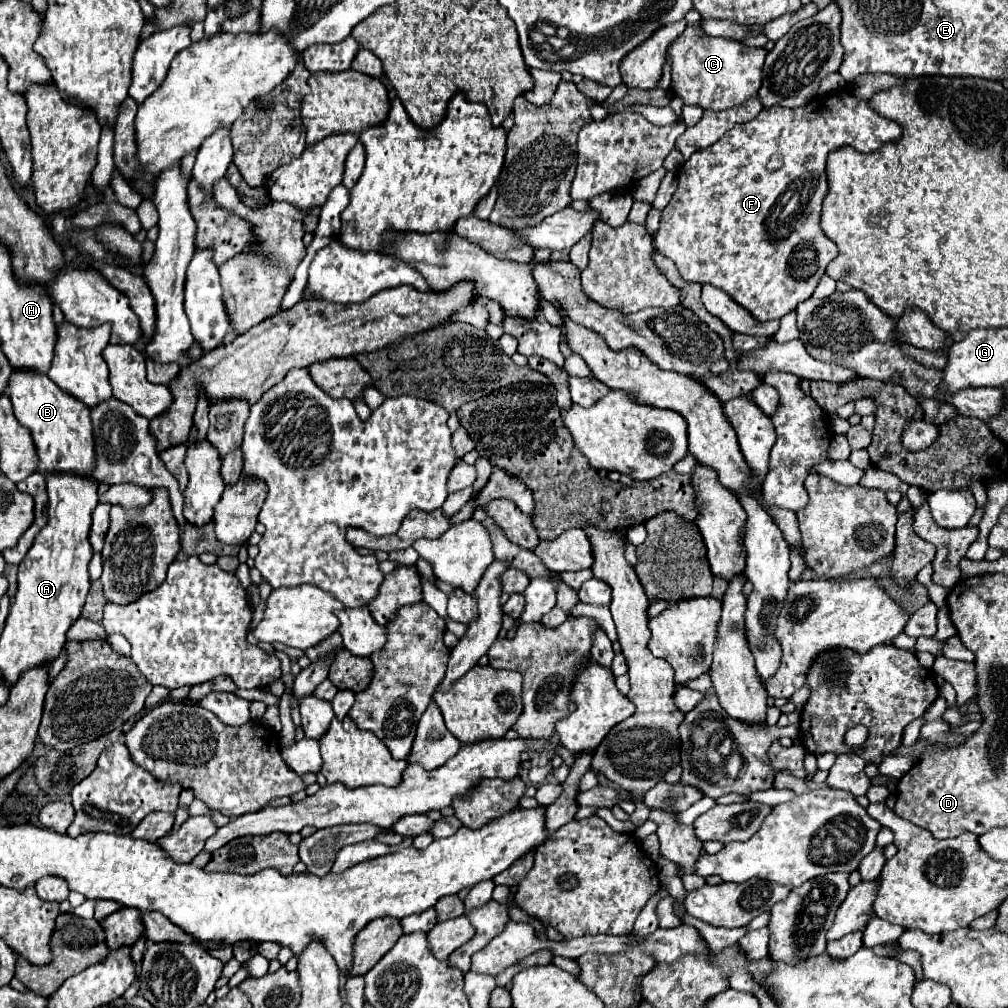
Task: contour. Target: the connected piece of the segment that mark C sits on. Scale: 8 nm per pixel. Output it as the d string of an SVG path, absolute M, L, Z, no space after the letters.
M694 24L694 26L688 26L684 30L684 34L672 44L670 56L672 56L672 84L670 84L670 88L672 88L672 92L676 92L684 100L684 104L696 104L696 106L702 106L704 110L730 110L730 108L746 102L748 98L756 96L760 90L762 66L764 66L764 58L766 58L764 48L746 48L738 40L712 38L702 32L700 24Z

